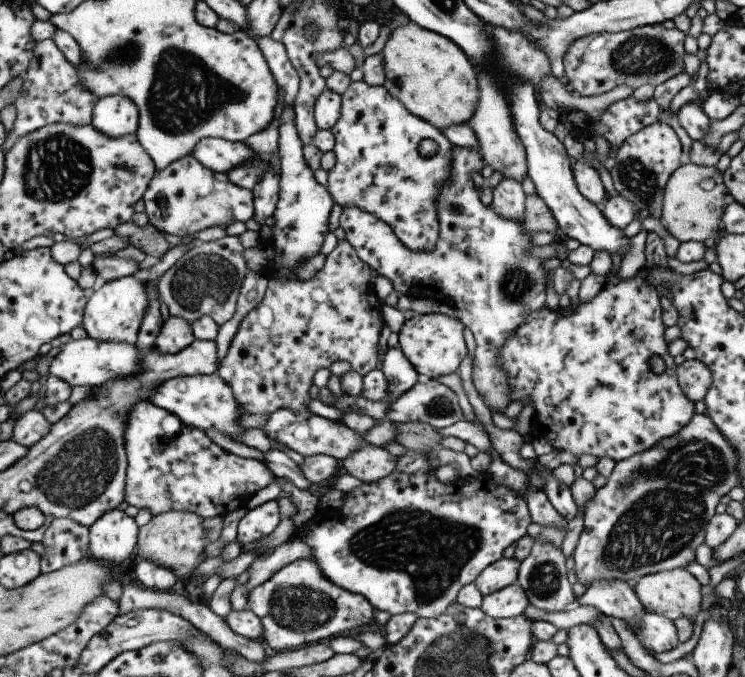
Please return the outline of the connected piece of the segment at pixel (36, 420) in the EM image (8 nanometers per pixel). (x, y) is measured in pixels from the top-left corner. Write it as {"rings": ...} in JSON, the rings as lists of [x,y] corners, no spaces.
{"rings":[[[31,409],[18,417],[11,439],[24,448],[30,448],[50,432],[50,428],[52,428],[52,423],[46,420],[42,411]]]}

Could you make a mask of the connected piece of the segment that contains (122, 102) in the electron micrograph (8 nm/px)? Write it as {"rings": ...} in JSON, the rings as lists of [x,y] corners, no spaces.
{"rings":[[[104,96],[95,102],[91,125],[106,136],[135,134],[138,124],[138,108],[128,96]]]}

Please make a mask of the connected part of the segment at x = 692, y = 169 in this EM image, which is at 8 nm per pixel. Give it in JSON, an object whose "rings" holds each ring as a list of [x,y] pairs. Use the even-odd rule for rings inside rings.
{"rings":[[[684,160],[683,163],[670,175],[662,203],[661,222],[666,230],[681,243],[700,241],[723,235],[722,216],[729,203],[729,195],[723,184],[723,173],[715,166],[705,167]],[[714,178],[716,186],[712,190],[704,190],[700,184],[702,180]]]}

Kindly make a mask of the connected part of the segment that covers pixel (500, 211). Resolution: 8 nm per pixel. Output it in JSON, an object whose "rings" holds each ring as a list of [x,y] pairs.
{"rings":[[[510,178],[502,179],[493,190],[493,199],[489,207],[496,216],[520,222],[525,217],[526,197],[520,182]]]}

